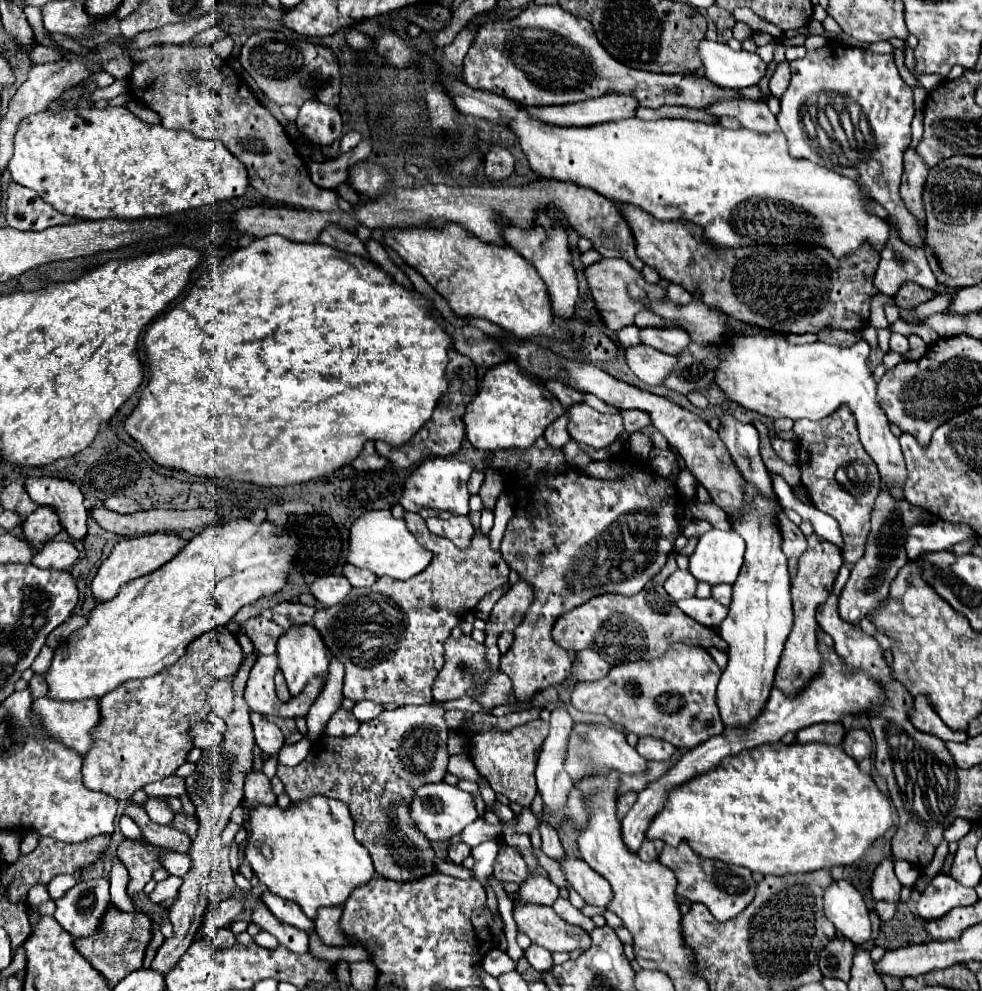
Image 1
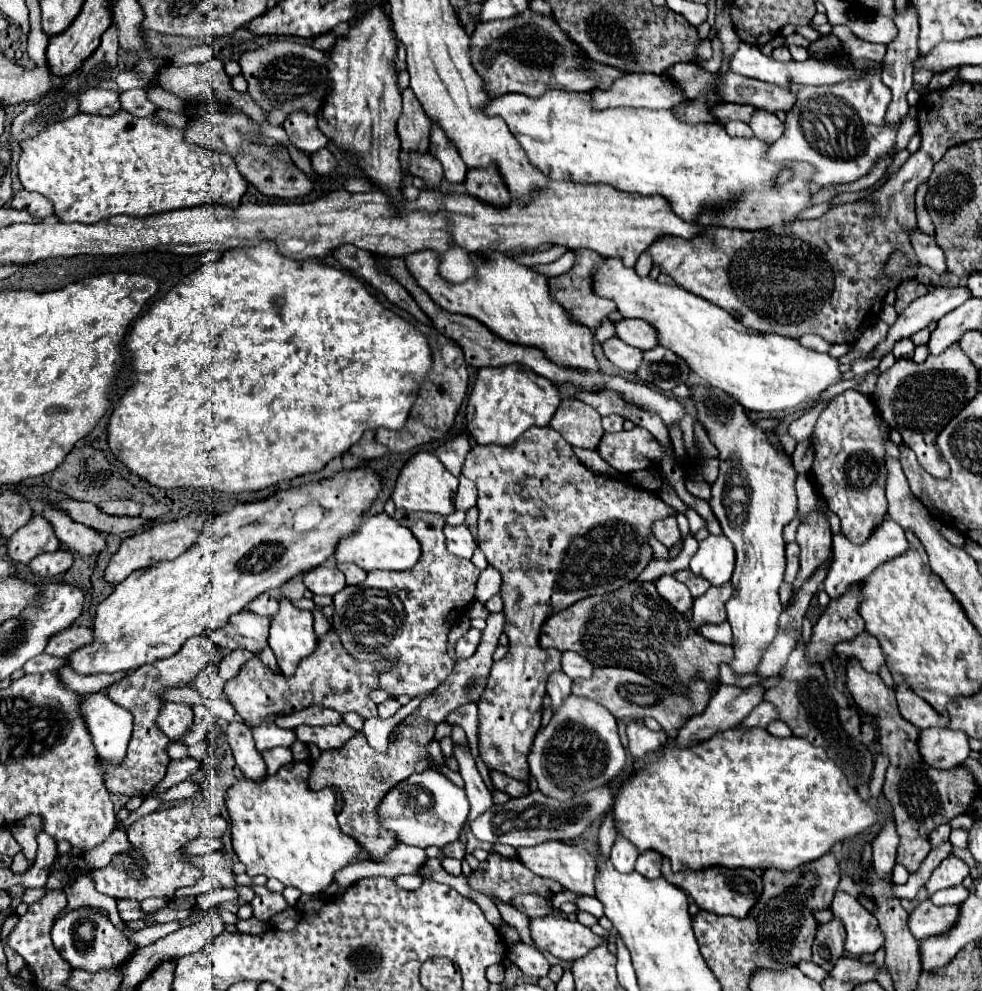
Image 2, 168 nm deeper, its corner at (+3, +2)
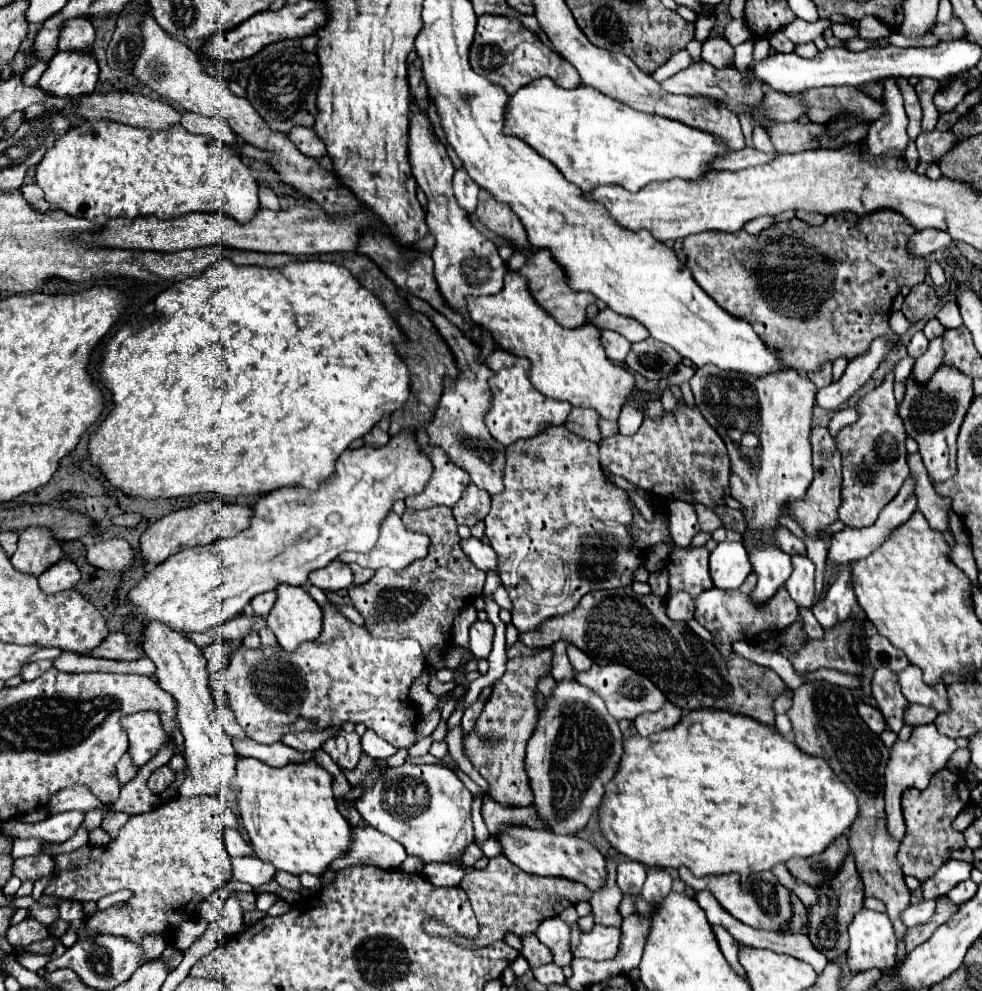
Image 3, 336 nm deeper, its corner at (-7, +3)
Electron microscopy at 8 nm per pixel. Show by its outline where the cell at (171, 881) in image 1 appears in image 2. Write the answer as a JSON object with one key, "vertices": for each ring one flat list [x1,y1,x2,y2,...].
{"vertices":[[189,802,173,806,169,810,157,810,157,812,151,812,147,816,139,818,135,824,129,826,127,838,149,862,149,866,143,866,145,880,131,880,125,872,107,866,107,868,93,870,91,876,95,880,95,888,107,896,135,898,141,902,151,896,159,896,159,898,173,896,173,892,181,886,195,886,203,878,203,872,199,868,183,862,181,848,185,846,185,842,193,840,199,834,201,834,199,822,197,822,197,816]]}

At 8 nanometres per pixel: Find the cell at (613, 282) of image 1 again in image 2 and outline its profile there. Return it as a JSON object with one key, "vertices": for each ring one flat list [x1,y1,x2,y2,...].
{"vertices":[[575,250,577,254,577,260,575,260,575,266,567,272,567,274,561,274,561,276,555,276,551,278,549,282,549,288,551,288,551,294,553,298,579,322,583,322,587,328,591,330,597,330,603,322,603,318,607,318,611,312,617,312,617,306,613,300,609,298,601,298,595,294,593,290,593,278,595,278,595,272,597,268,605,262,603,256,599,256,597,252,593,250]]}

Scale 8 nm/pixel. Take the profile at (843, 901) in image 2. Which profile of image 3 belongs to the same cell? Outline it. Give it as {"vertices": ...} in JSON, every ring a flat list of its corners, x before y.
{"vertices":[[863,909,849,925,847,965,853,973,889,969,897,961,897,937,885,913]]}

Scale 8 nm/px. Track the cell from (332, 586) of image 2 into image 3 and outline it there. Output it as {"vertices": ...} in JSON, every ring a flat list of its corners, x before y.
{"vertices":[[335,559,327,567,313,571,309,575,309,581,323,591,339,591,353,585,353,573,347,563]]}

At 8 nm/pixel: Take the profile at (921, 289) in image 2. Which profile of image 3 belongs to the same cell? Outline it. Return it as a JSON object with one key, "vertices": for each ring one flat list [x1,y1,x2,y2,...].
{"vertices":[[921,283,911,287,911,293,905,297,903,313,909,319,909,323,917,323,933,317,937,303,939,303,939,295,935,287,931,287,929,283]]}

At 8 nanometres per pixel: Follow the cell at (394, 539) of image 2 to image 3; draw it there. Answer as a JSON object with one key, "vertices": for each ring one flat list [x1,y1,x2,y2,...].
{"vertices":[[391,511,381,523,381,535,377,545,367,555,343,553,339,555,339,559,343,563,359,563,361,567,369,567,369,569,389,567,401,571,413,561,423,559,427,555,427,547,429,547,429,539,421,533,407,531,401,523,401,517]]}

